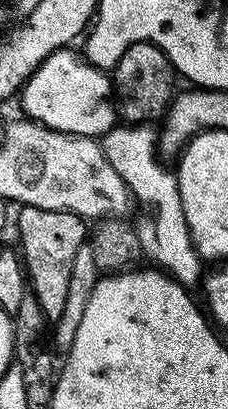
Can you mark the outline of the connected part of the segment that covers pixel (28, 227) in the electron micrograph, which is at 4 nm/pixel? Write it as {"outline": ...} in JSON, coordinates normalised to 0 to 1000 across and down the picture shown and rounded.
{"outline":[[[96,501],[70,513],[75,579],[92,587],[83,616],[136,694],[136,719],[167,733],[202,778],[276,770],[294,741],[294,699],[311,692],[311,643],[355,599],[377,597],[377,543],[342,523],[294,513],[175,513],[171,506]]]}

